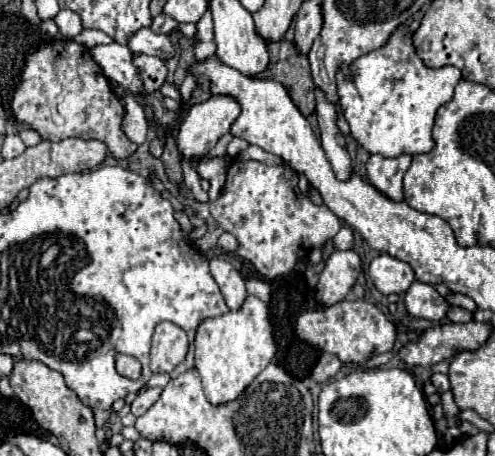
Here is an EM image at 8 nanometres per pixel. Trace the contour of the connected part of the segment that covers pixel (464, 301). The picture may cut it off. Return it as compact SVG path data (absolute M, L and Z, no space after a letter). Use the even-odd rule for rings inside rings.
M454 293L454 295L448 295L446 297L448 299L448 303L452 303L452 305L458 305L458 307L464 307L464 309L468 309L468 311L476 311L478 307L476 307L476 303L468 297L468 295L460 295L460 293Z

